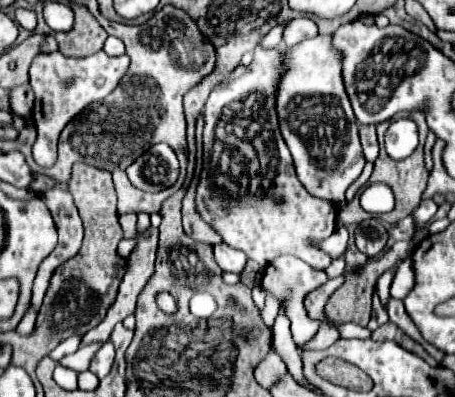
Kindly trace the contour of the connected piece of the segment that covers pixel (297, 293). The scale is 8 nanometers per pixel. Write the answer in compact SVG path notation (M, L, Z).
M282 255L282 257L274 259L272 263L266 265L266 269L264 269L264 273L262 273L262 281L260 281L260 285L262 285L270 295L274 295L274 297L278 299L280 309L284 309L286 317L290 319L290 325L292 325L292 337L294 337L296 343L304 343L304 341L308 341L308 339L318 331L318 327L320 327L318 321L308 319L306 309L304 309L304 297L306 297L310 291L314 291L316 287L324 285L326 281L328 281L328 277L326 277L324 271L314 269L314 267L306 265L304 261L300 261L298 257L292 257L292 255Z

